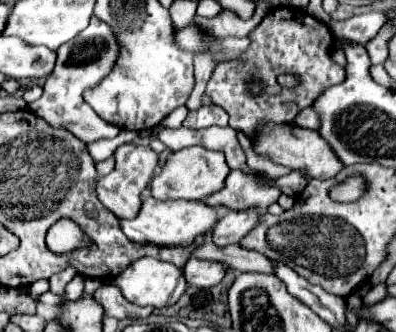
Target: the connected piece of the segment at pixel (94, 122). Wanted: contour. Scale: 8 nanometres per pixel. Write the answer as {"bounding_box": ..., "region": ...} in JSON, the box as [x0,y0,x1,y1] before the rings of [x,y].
{"bounding_box":[29,17,121,143],"region":[[[91,17],[91,23],[87,29],[83,29],[73,41],[67,41],[57,49],[57,63],[53,73],[45,79],[43,95],[29,105],[29,109],[51,123],[53,127],[63,127],[71,131],[73,135],[81,137],[81,141],[91,143],[103,137],[117,137],[121,129],[115,125],[109,125],[99,115],[91,115],[91,107],[83,101],[83,91],[89,87],[95,87],[113,67],[113,61],[117,57],[117,41],[113,31],[99,21],[97,17]]]}

